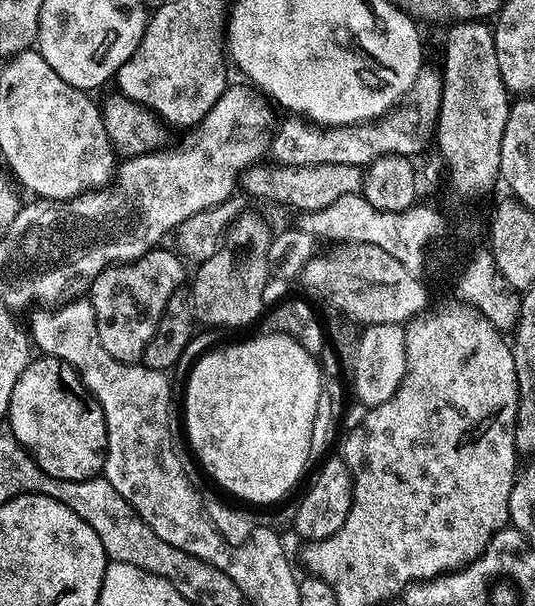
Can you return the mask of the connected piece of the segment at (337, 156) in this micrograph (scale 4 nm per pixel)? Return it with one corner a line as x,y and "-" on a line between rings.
421,68
418,79
414,79
412,90
383,117
365,121
363,125
320,128
304,119
288,119
280,130
275,130
270,144
270,154
284,167
298,165
321,165
322,163
350,163
367,167
382,155
397,153
415,158
433,140
436,119
440,115
440,100
444,83
439,68

